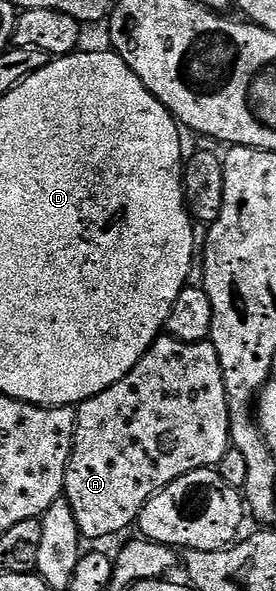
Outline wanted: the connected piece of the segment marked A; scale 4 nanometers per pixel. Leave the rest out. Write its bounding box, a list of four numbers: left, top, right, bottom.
[63,336,231,539]

